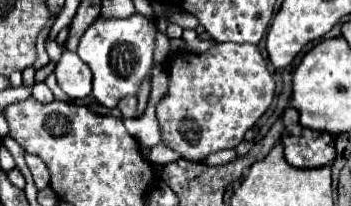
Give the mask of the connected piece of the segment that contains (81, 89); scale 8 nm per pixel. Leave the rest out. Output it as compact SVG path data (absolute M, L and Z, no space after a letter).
M63 51L63 57L57 63L55 69L57 75L57 83L59 87L73 99L85 99L91 95L91 69L85 61L81 61L81 57L73 51Z

